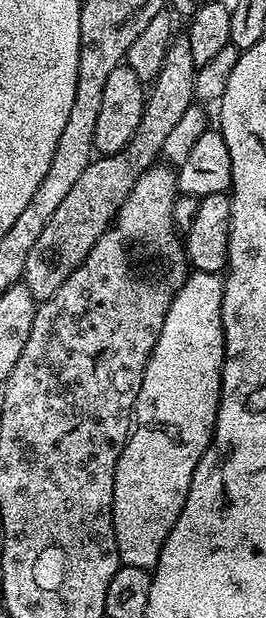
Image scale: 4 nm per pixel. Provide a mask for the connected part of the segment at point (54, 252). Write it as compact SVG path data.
M187 34L173 35L165 50L165 61L147 89L142 122L134 138L130 138L121 152L101 155L93 159L86 170L82 170L78 182L74 182L74 190L70 190L70 194L66 194L66 199L58 205L58 210L54 210L50 222L46 222L46 230L42 230L38 242L34 242L34 247L30 249L22 282L37 302L58 294L58 286L62 286L62 282L66 282L66 278L82 266L86 254L90 254L98 238L102 238L109 224L116 219L122 202L126 202L130 190L134 190L134 182L138 182L140 175L161 159L170 129L182 119L188 108L193 107L196 100L196 70L194 55L190 52L190 38Z

